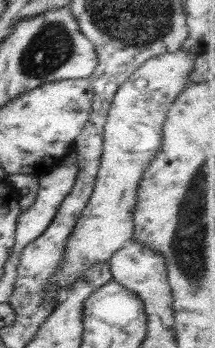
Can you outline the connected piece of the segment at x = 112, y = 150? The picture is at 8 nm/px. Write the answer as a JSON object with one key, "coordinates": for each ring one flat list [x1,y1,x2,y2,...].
{"coordinates":[[191,52,165,53,159,57,153,57,145,61,122,83,114,95,111,107,109,108,106,123,104,126,102,154,100,166,96,175,93,193,83,208,81,215,77,218,72,234,68,237,64,249,64,260,61,269,54,273,48,281,54,285,59,293,59,299,67,294,70,287,87,272,93,264,107,262,108,259,132,239,134,223,133,212,137,203,137,188,141,181,144,169,147,164,158,154,162,144,163,123,167,119,169,106,176,100,176,97,183,91,190,81,190,71,195,66,195,54]]}

